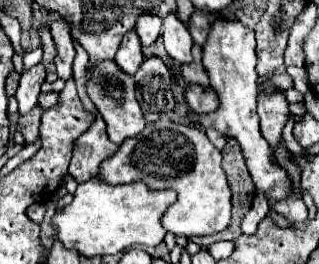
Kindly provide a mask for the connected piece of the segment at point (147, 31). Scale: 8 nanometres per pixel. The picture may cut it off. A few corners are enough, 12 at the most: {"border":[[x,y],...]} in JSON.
{"border":[[140,16],[136,34],[142,46],[150,46],[160,36],[162,18]]}

